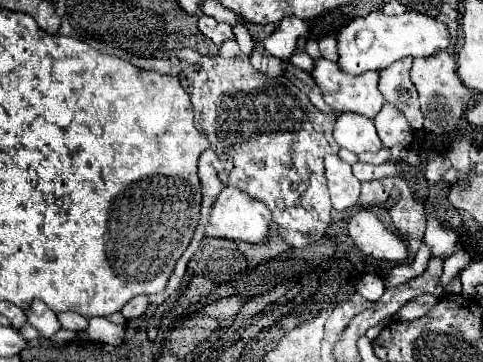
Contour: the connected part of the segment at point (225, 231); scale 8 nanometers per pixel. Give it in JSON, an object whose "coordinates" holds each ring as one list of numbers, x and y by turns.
{"coordinates":[[224,188,222,194,218,196,216,204,212,206,210,212,210,224,206,226,206,236,218,236,218,238,230,238,230,240,244,240,244,242,264,242,270,234,270,222,272,222,272,214,266,208,266,204,252,200,246,192,238,190,238,188]]}

